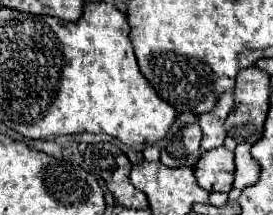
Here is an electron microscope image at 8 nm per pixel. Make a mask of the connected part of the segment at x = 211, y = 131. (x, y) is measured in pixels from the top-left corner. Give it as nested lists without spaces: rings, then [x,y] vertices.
[[[227,93],[219,97],[219,103],[215,103],[215,107],[209,113],[199,115],[199,125],[203,129],[203,141],[201,141],[203,151],[223,145],[225,141],[223,123],[231,113],[231,107],[233,107],[233,93]]]

